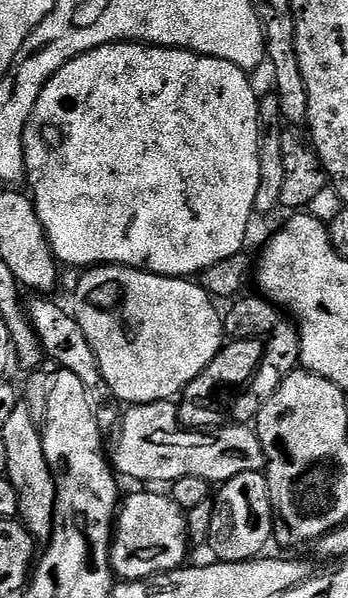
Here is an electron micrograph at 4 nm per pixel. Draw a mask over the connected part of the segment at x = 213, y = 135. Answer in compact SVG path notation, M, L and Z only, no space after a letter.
M111 42L107 46L98 46L95 50L90 50L84 54L79 54L69 64L65 64L51 77L43 86L43 91L39 93L37 104L29 116L29 124L25 128L23 137L23 155L25 156L25 182L31 185L29 197L35 203L37 216L47 233L47 239L51 245L51 251L55 253L56 259L64 267L83 266L90 268L93 266L129 266L133 270L145 270L148 274L160 274L166 278L185 278L198 276L204 270L213 268L213 264L221 264L221 260L229 260L229 256L244 253L243 241L247 238L247 229L251 226L251 218L255 214L255 201L257 200L257 184L261 184L261 164L259 163L259 102L260 95L255 95L255 90L251 87L248 71L237 68L237 64L229 64L229 60L217 60L213 56L204 54L194 54L191 50L176 50L169 46L152 46L150 44L140 44L133 42Z

